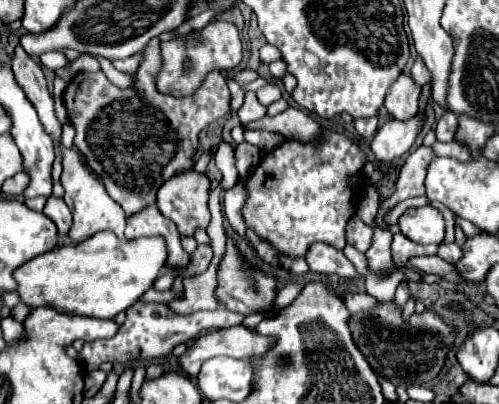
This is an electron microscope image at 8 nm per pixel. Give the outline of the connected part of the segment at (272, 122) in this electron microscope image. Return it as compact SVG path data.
M289 107L287 111L275 115L275 117L263 117L259 121L247 123L247 129L267 129L267 131L275 131L281 133L287 139L299 139L301 143L309 143L313 141L319 133L321 127L315 119L311 119L305 111Z

